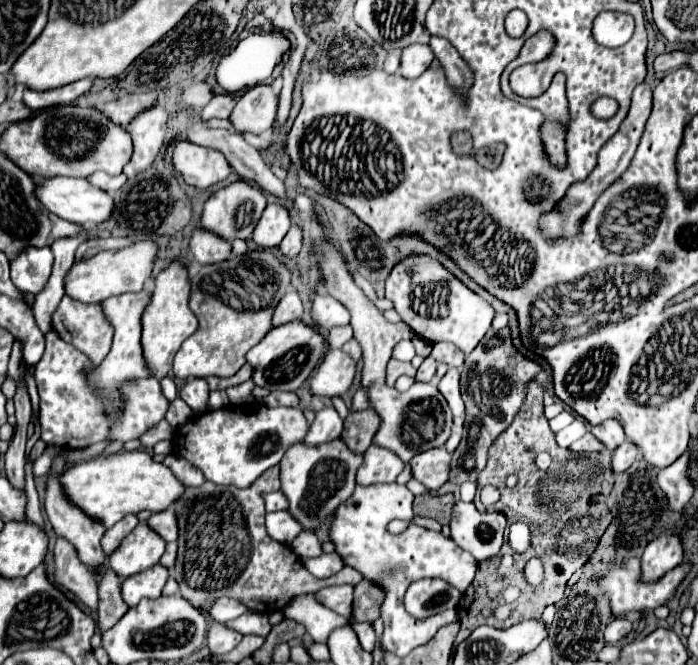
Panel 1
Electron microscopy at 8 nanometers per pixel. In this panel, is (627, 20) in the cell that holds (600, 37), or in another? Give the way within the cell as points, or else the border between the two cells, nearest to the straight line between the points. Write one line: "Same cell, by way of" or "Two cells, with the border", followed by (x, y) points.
Same cell, by way of (613, 28)

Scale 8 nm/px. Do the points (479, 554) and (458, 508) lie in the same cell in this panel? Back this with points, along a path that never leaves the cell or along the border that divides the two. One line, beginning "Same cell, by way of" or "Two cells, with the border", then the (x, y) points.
Same cell, by way of (466, 529)

